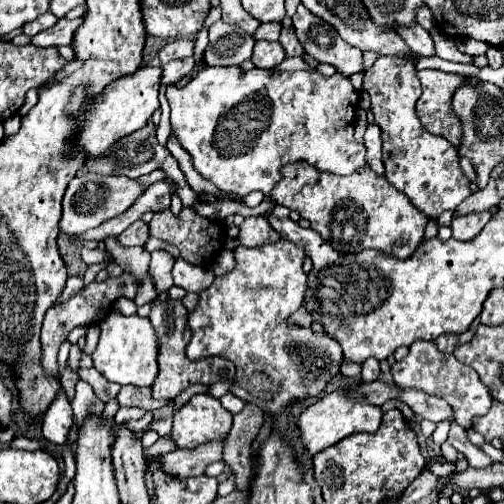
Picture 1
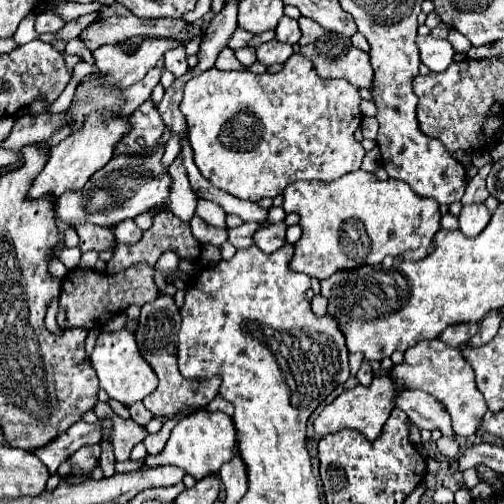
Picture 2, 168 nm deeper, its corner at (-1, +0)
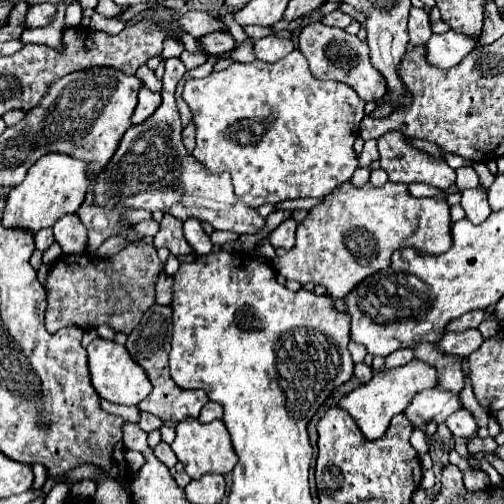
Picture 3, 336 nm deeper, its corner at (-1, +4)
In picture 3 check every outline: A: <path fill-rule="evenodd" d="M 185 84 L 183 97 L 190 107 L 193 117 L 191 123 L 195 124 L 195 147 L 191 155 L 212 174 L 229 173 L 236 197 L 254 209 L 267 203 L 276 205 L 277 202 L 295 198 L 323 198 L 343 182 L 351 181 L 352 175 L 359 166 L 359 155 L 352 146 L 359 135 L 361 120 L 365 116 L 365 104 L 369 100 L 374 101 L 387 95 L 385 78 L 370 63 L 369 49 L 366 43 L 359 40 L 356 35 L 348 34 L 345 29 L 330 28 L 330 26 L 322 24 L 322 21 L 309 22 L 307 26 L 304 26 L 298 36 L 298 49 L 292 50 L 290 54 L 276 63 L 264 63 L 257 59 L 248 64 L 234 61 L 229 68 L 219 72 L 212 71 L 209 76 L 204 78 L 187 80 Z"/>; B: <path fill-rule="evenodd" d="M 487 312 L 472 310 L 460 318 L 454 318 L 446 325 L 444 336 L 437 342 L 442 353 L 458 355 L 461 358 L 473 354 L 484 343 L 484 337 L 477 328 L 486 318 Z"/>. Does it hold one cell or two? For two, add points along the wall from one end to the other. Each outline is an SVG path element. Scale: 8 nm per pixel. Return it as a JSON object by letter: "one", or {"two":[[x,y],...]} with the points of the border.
{"A":{"two":[[299,49],[305,57],[310,71],[316,77],[324,80],[343,81],[366,101]]},"B":{"two":[[476,328],[469,327],[462,331],[445,331]]}}

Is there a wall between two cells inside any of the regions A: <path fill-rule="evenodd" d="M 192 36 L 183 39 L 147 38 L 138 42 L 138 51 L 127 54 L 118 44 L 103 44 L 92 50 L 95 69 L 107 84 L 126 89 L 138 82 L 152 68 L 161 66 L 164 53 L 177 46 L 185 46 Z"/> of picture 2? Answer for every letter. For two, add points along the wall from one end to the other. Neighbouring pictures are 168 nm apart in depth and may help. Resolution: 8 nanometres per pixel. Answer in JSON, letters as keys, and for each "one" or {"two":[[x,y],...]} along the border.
{"A":"one"}

